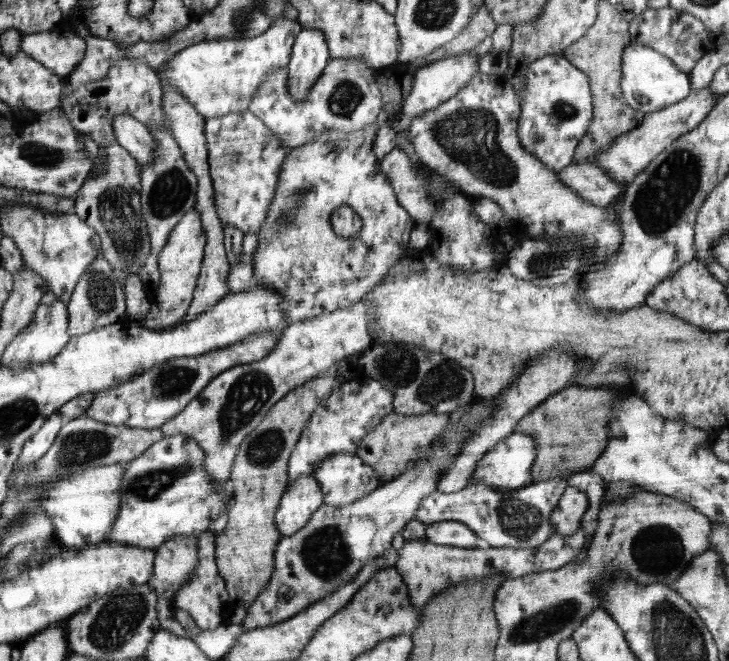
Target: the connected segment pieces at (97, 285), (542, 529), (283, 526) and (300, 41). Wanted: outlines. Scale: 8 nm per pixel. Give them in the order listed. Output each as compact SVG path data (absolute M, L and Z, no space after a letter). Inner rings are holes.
M102 255L96 256L87 272L80 277L70 303L67 304L67 311L70 312L68 333L71 337L82 336L100 327L125 321L126 295L122 282L115 278L112 266Z
M562 478L530 482L518 490L492 490L482 482L471 484L456 493L434 490L424 497L414 520L429 525L442 521L458 521L486 540L494 548L536 548L550 540L553 530L552 512L559 506L568 483Z
M313 475L300 476L290 485L275 512L275 524L282 537L292 536L303 529L324 504L323 489Z
M302 28L296 37L288 65L289 88L295 102L308 101L310 88L323 76L330 60L330 44L324 32L316 28Z

